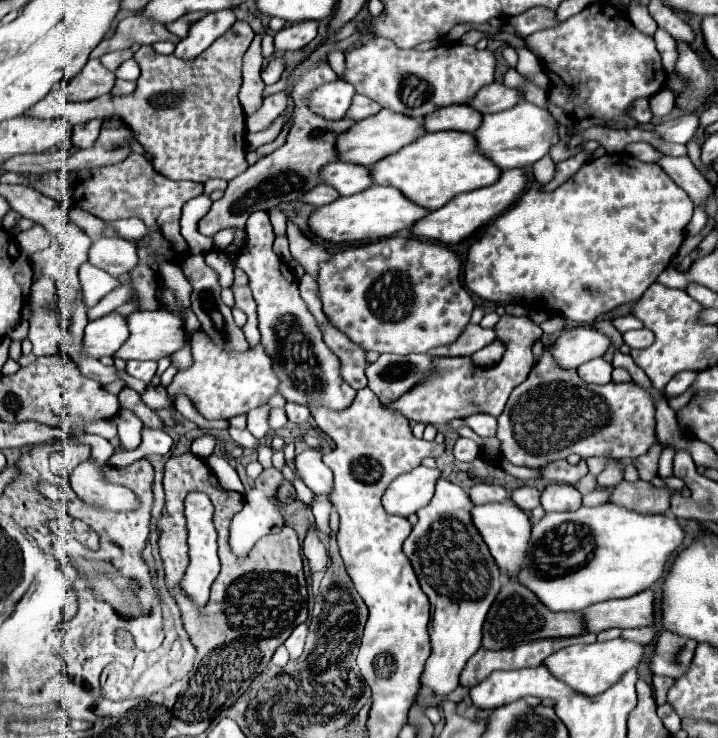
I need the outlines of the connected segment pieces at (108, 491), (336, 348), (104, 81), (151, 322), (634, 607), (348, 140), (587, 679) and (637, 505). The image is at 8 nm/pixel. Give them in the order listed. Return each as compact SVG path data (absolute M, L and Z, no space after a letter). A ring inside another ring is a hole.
M79 436L77 440L91 446L91 458L89 458L87 462L81 462L81 464L75 468L73 476L71 476L71 486L73 486L75 494L77 494L83 502L87 502L87 504L91 504L91 506L99 506L99 508L111 510L111 512L137 510L137 508L139 508L139 498L137 498L129 488L109 482L109 480L105 478L103 470L101 470L101 468L109 462L109 458L115 454L115 448L111 446L111 442L105 440L105 438L99 438L99 436Z
M329 322L323 330L323 340L331 348L331 352L335 352L339 356L341 374L343 374L345 382L349 382L355 390L365 388L367 386L367 380L365 380L365 368L367 368L365 350L357 348L357 344L353 344L343 332L333 328Z
M89 60L85 68L65 84L71 102L85 102L109 94L115 84L115 74L109 72L101 60Z
M167 308L133 312L127 318L127 324L131 328L131 336L127 338L127 342L119 348L119 352L115 356L121 358L121 360L133 360L133 358L137 358L137 360L159 360L159 358L175 354L179 348L185 346L185 340L187 340L187 334L189 334L185 324L181 324L181 322L183 320Z
M643 590L635 596L623 600L607 600L585 608L585 618L589 620L587 632L601 632L607 628L639 628L651 626L655 622L655 592Z
M381 110L377 116L365 118L357 122L349 132L345 132L337 148L341 148L341 160L349 160L353 164L363 164L363 166L373 166L377 160L383 160L385 156L395 154L403 146L421 138L423 134L425 134L425 128L419 118L411 118L393 110Z
M615 638L615 640L607 640L607 642L595 642L589 646L563 648L559 652L555 652L553 656L549 656L549 660L545 660L545 666L553 672L553 676L563 680L575 692L585 694L585 696L597 696L597 694L605 692L607 688L611 688L613 684L617 684L617 680L621 680L621 676L627 670L637 668L639 662L643 660L643 656L645 656L643 644L637 644L633 640Z
M621 482L613 488L611 502L621 504L625 508L633 508L635 512L643 514L665 514L669 510L669 500L671 500L671 490L669 488L657 488L651 482Z

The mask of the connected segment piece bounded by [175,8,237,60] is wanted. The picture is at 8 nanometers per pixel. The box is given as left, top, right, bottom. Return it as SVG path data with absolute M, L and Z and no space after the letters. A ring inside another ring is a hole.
M231 8L205 14L201 20L197 20L189 28L189 36L177 44L175 56L185 58L185 60L199 56L205 48L209 48L209 44L213 44L221 34L225 34L233 26L235 20L237 18Z

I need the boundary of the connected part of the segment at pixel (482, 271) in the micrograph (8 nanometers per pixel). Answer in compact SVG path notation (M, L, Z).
M605 154L601 158L585 162L571 180L567 180L565 184L561 184L553 192L543 194L537 190L537 184L533 184L517 200L517 204L513 208L509 208L497 220L493 220L493 224L489 224L485 228L485 234L469 248L467 262L463 266L465 286L471 292L475 292L477 296L481 296L483 300L493 300L493 302L515 302L517 300L517 304L523 304L523 306L541 306L545 300L545 308L549 306L549 312L561 314L561 316L565 316L573 322L579 322L579 324L593 322L599 314L609 312L621 304L639 300L643 296L643 292L657 280L657 276L669 266L671 258L677 254L677 250L685 238L685 226L689 224L689 220L693 216L693 208L695 206L689 200L689 196L665 174L665 170L659 164L643 164L643 162L637 162L633 158L625 158L625 156L621 160L621 154Z

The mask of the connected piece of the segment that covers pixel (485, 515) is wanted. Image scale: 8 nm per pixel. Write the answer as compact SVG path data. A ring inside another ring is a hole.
M513 502L509 504L483 504L473 508L473 522L477 524L477 530L481 532L485 544L491 550L491 556L495 558L499 570L505 576L517 576L523 570L529 538L531 538L531 522L529 516L517 508Z

